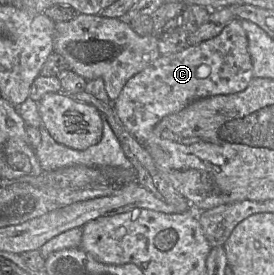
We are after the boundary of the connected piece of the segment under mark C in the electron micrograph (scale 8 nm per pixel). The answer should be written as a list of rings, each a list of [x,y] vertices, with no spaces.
[[[239,19],[232,20],[216,37],[180,52],[159,56],[147,68],[131,77],[113,101],[113,108],[124,127],[145,148],[156,124],[194,101],[216,95],[241,92],[253,79],[248,39]]]

